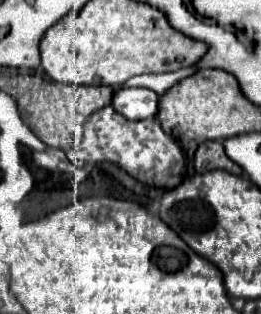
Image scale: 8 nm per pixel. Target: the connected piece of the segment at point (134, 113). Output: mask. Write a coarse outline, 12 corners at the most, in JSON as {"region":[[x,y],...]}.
{"region":[[117,89],[111,105],[131,119],[155,117],[159,95],[151,89]]}

